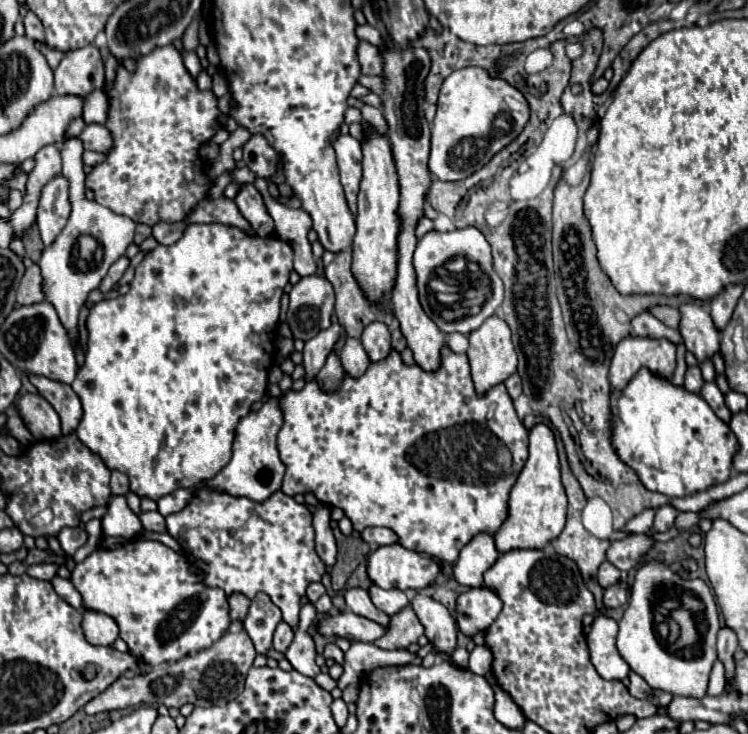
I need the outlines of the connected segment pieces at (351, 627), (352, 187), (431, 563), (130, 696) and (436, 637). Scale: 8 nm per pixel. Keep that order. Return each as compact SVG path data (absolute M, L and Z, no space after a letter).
M333 613L331 617L323 619L319 625L319 631L323 635L337 635L345 637L349 641L367 641L373 643L379 637L383 637L389 631L389 625L377 625L375 621L369 621L365 617L357 617L355 613Z
M347 133L339 135L333 141L333 149L337 153L337 167L347 205L351 213L357 215L357 189L361 183L361 143Z
M393 543L379 547L369 555L367 573L373 583L383 589L421 591L437 581L441 563L435 557L423 557L417 551Z
M241 629L239 633L225 631L225 635L219 641L215 641L209 649L201 653L193 653L175 663L163 663L155 667L155 671L149 671L145 675L135 675L133 679L119 677L101 695L89 701L83 707L83 711L89 715L95 715L95 713L113 711L113 709L135 707L139 703L167 705L177 709L183 707L185 703L193 703L195 707L227 705L241 693L247 671L255 661L255 655L257 651L253 649L253 641L249 641L249 635L245 633L245 629Z
M415 593L411 597L411 607L419 621L425 627L427 639L433 643L433 651L441 653L453 653L455 651L455 639L457 639L457 627L455 619L449 615L449 611L435 599Z

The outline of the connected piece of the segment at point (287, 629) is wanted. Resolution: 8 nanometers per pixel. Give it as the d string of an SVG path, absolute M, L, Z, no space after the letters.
M281 621L277 625L277 629L275 629L275 635L273 635L273 647L275 647L275 651L285 653L287 647L291 645L291 641L293 641L293 629L291 629L291 625L285 625L285 621Z

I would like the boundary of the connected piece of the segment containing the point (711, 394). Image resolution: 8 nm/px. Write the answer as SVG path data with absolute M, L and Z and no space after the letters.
M715 381L703 385L703 389L701 389L701 397L709 403L709 407L715 411L715 415L717 415L719 419L723 419L725 423L731 419L731 411L727 409L725 399L723 399L723 393L719 391L719 387L717 387Z

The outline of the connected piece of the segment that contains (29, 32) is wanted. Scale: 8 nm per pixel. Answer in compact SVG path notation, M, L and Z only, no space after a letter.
M29 11L29 13L25 15L23 23L25 23L25 35L27 35L29 39L39 41L39 43L43 43L43 41L45 41L43 25L41 25L41 21L37 19L37 15L35 15L35 13L31 13L31 11Z

